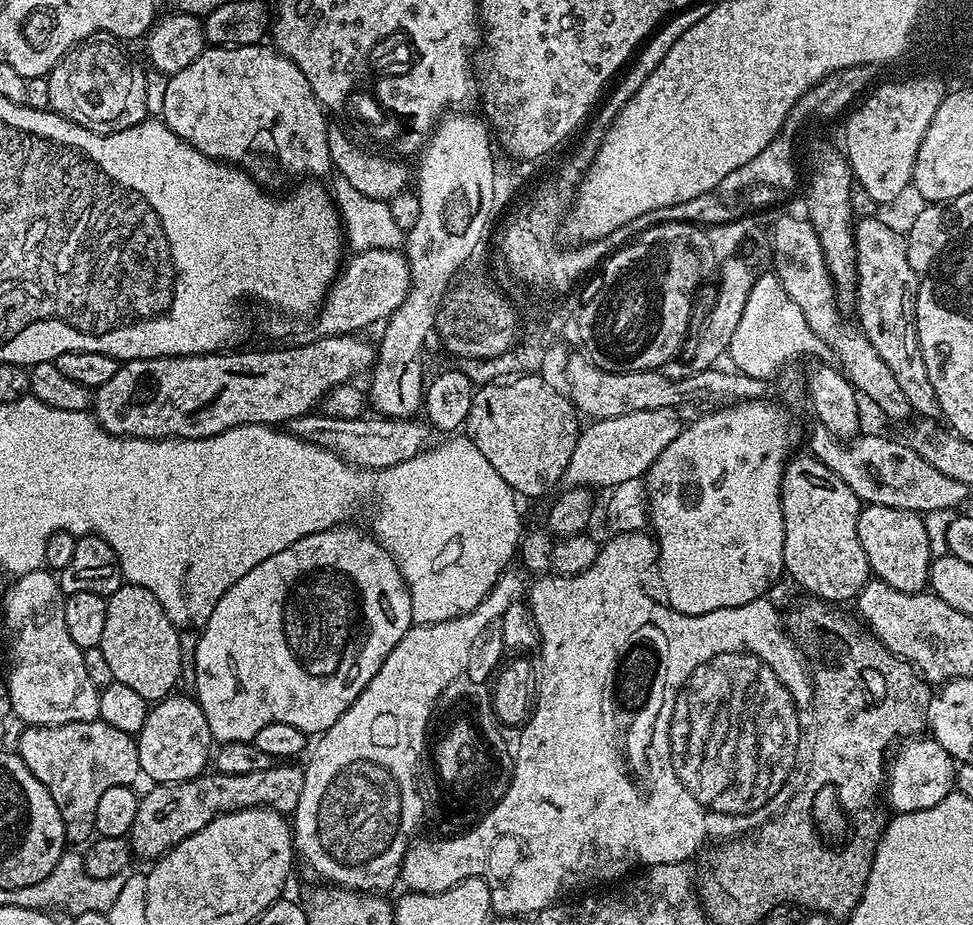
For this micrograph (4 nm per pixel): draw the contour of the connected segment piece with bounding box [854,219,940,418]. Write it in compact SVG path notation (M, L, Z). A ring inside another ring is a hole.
M860 220L854 224L856 233L856 303L854 311L860 315L858 327L866 334L870 346L878 350L878 358L886 362L898 387L906 393L913 413L920 418L940 416L938 394L930 382L930 370L922 358L916 333L916 298L921 277L906 258L907 239L900 236L884 220Z

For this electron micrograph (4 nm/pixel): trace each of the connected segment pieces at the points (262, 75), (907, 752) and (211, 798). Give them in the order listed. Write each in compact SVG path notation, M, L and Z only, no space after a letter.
M263 43L238 44L231 48L205 47L204 52L186 66L186 70L178 70L178 74L167 77L163 123L202 154L245 169L257 182L280 175L324 178L320 176L330 172L332 151L328 145L330 124L324 121L322 105L310 90L306 74L302 74L302 70L298 70L298 66L294 66L294 62L286 59L275 47L264 47Z
M912 738L905 744L908 745L897 754L893 764L891 761L886 772L886 792L888 788L888 800L893 808L891 811L896 814L917 812L926 810L930 806L938 806L938 802L942 802L942 798L946 798L957 787L957 761L953 760L949 752L938 741L931 738Z
M276 762L266 770L252 774L201 774L177 784L157 784L140 796L138 818L130 833L132 851L147 862L166 855L175 844L198 834L221 812L236 812L239 808L272 808L281 814L295 813L298 798L302 798L304 769L296 762Z

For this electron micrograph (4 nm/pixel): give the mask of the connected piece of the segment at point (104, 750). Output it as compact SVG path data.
M99 718L69 724L28 726L23 730L18 755L26 762L30 774L50 790L50 798L54 798L54 806L58 806L58 814L62 814L65 841L72 846L87 845L96 831L94 814L102 794L106 794L110 786L132 786L137 783L136 779L141 779L134 736L116 730Z

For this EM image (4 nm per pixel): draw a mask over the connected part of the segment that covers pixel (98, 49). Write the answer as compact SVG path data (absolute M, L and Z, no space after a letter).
M89 38L69 50L48 73L51 111L85 126L104 126L123 114L128 104L132 109L124 116L123 125L140 124L148 116L146 110L145 69L132 64L125 56L125 45L112 38Z

